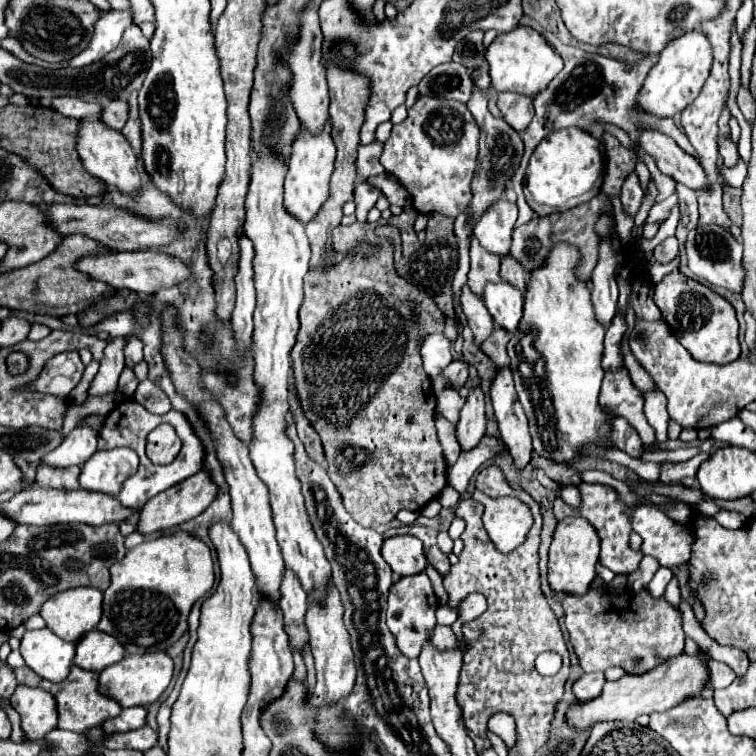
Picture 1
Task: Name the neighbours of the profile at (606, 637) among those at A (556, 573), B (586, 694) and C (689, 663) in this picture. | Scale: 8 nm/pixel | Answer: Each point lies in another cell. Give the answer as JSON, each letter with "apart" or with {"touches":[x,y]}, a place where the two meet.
{"A":{"touches":[578,594]},"B":{"touches":[592,671]},"C":{"touches":[654,666]}}

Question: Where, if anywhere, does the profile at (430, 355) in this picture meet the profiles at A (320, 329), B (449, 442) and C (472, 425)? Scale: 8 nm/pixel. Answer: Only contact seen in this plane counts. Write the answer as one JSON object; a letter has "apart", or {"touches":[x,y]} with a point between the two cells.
{"A":{"touches":[421,353]},"B":"apart","C":"apart"}

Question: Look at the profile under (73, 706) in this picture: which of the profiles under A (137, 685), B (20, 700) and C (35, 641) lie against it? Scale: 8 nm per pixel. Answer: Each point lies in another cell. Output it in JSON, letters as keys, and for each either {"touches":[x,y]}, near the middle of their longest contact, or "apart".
{"A":{"touches":[107,693]},"B":{"touches":[47,692]},"C":{"touches":[47,678]}}

